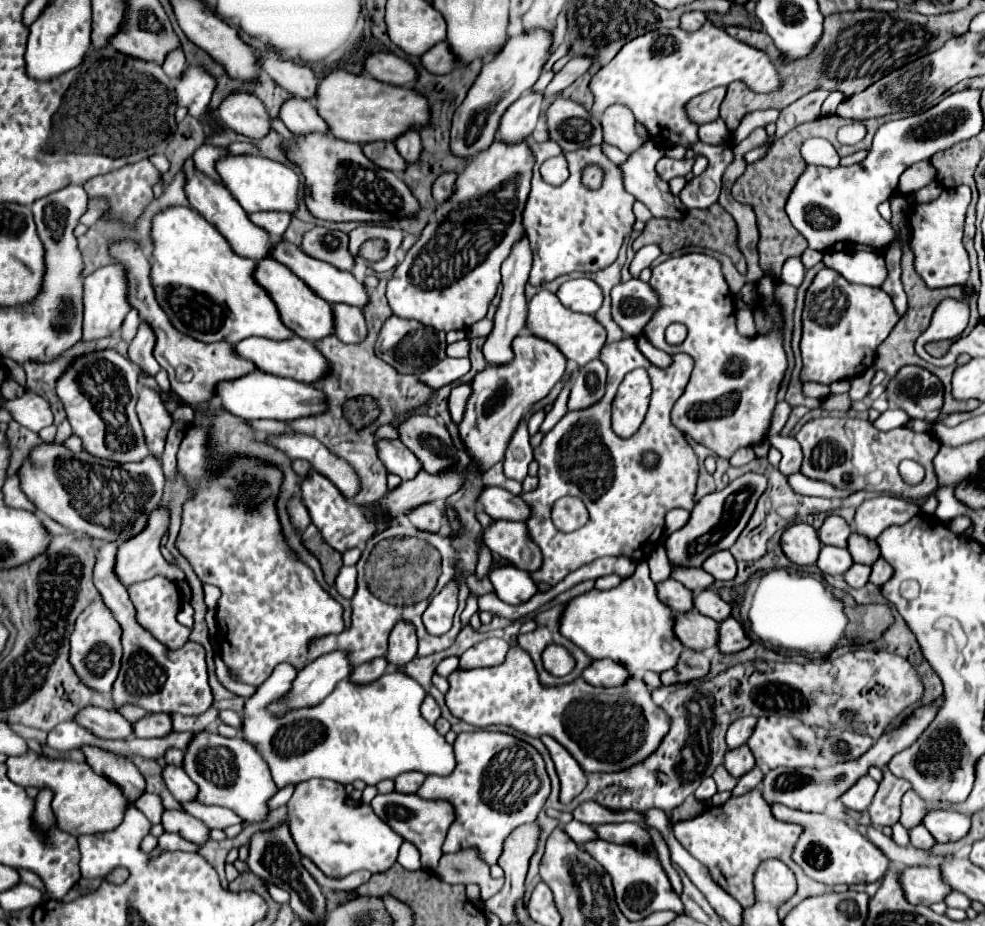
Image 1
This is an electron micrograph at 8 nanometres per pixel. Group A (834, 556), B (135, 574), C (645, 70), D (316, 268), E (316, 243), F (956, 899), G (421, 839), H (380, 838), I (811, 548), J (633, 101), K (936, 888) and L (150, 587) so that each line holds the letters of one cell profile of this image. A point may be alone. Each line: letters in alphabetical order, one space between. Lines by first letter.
A
B
C J
D
E
F
G
H
I
K
L

